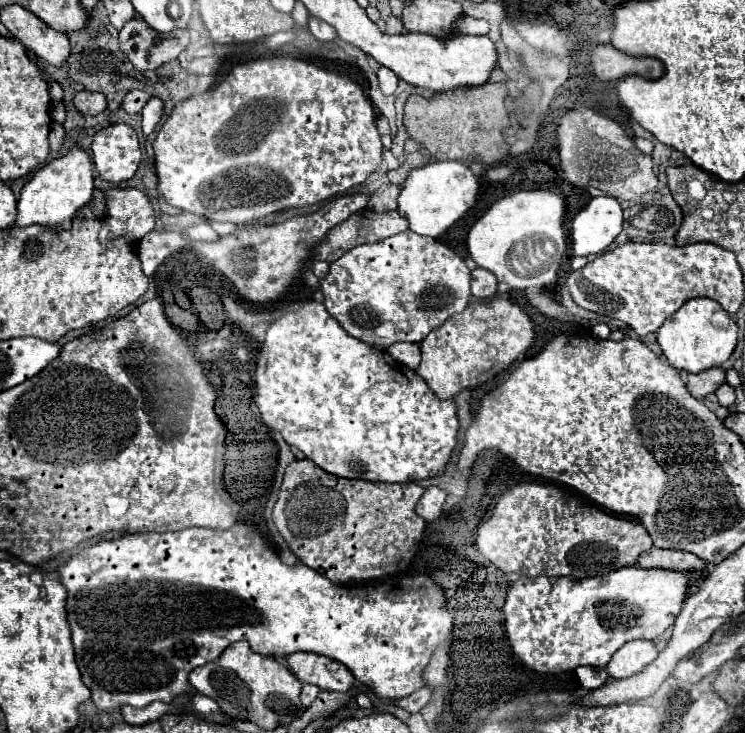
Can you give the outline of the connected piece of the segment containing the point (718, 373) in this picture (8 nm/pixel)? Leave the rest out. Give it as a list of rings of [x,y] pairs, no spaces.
[[[710,368],[710,370],[698,372],[698,374],[688,374],[686,388],[696,400],[704,400],[704,396],[714,392],[722,382],[724,382],[724,370]]]

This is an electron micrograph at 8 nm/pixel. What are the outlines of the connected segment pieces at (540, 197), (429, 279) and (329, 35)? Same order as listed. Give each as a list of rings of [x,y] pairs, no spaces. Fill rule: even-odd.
[[[550,190],[514,192],[494,202],[490,210],[480,220],[476,220],[468,232],[468,252],[480,268],[490,270],[498,282],[506,282],[512,290],[550,286],[556,280],[560,258],[566,250],[562,218],[562,196]]]
[[[412,230],[390,236],[374,244],[360,244],[330,264],[328,276],[322,280],[324,306],[332,318],[354,338],[386,350],[394,342],[420,344],[434,328],[442,326],[452,314],[464,312],[470,302],[470,270],[464,260],[446,244],[418,236]]]
[[[310,16],[310,18],[308,18],[308,28],[310,28],[310,32],[312,32],[318,40],[330,42],[330,40],[334,40],[334,38],[336,38],[334,28],[332,28],[330,24],[326,24],[326,22],[322,22],[322,20],[318,20],[318,18],[314,18],[314,16]]]

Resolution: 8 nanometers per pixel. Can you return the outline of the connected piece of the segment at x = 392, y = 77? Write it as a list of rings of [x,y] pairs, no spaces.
[[[380,66],[376,70],[376,76],[378,76],[378,82],[380,82],[380,90],[384,94],[394,94],[396,92],[396,88],[398,88],[398,76],[390,68]]]

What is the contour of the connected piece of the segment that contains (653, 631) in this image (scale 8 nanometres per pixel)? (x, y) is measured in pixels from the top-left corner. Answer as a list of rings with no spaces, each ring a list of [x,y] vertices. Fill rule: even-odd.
[[[638,564],[612,570],[604,576],[576,580],[570,576],[546,578],[522,576],[516,584],[510,586],[504,614],[506,614],[506,632],[514,654],[534,672],[542,674],[560,674],[574,670],[582,664],[606,668],[612,654],[630,640],[656,640],[662,632],[674,624],[676,616],[682,610],[682,602],[690,594],[690,586],[698,582],[700,572],[696,570],[664,570],[664,568],[642,568]]]

